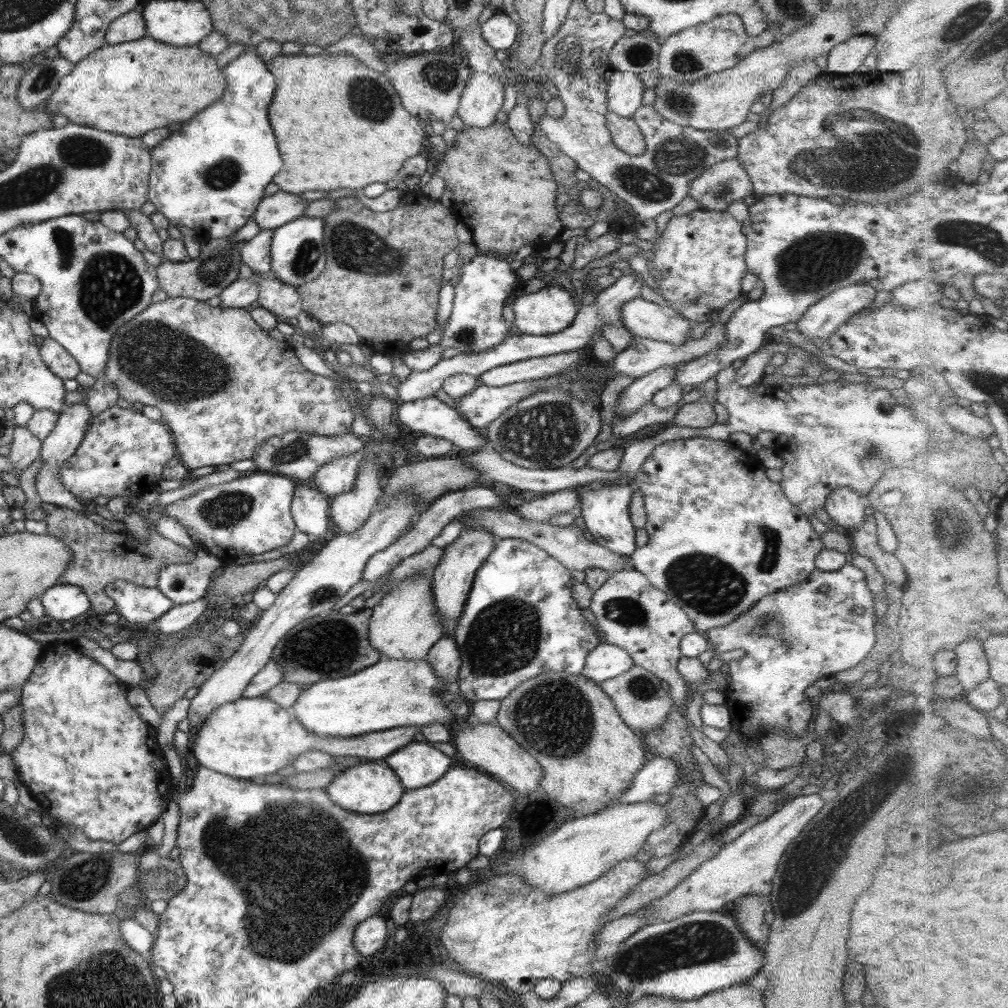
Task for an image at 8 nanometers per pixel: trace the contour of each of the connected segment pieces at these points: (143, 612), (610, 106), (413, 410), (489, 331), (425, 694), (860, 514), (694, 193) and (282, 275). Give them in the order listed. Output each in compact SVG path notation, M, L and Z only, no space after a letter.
M115 580L104 591L116 604L115 613L126 620L128 630L152 626L174 606L172 600L168 600L157 586L148 588Z
M615 71L609 77L607 88L607 110L624 119L633 119L642 106L645 85L634 72Z
M436 397L403 403L397 409L396 415L399 422L404 424L406 428L410 428L412 432L422 432L425 435L434 435L451 440L452 444L456 446L456 451L464 450L466 452L477 453L490 446L483 431L466 423L456 411L449 408L444 402L440 402Z
M478 254L473 256L466 264L461 266L458 276L453 281L454 286L454 299L453 307L448 320L444 328L444 335L442 340L437 345L429 345L426 350L408 351L402 357L402 363L405 364L412 372L425 372L430 370L438 364L442 359L442 352L448 349L455 349L459 354L476 354L484 352L488 349L495 348L497 344L502 343L504 339L508 338L514 333L513 325L504 320L502 315L502 308L504 300L513 294L517 290L522 288L522 282L518 275L510 267L512 257L510 256L498 256L489 254Z
M382 656L372 666L352 676L320 680L300 693L293 713L310 732L321 737L355 737L396 727L447 725L455 715L444 704L440 694L449 688L424 658L396 660Z
M847 486L832 489L823 508L830 515L835 527L848 534L859 527L869 513L865 499Z
M737 156L730 160L713 164L696 180L693 180L689 190L689 196L699 202L700 209L711 211L724 210L731 202L741 201L745 196L752 194L754 194L753 182Z
M302 216L275 229L272 239L272 268L278 279L293 287L312 282L325 269L327 252L324 246L325 220Z

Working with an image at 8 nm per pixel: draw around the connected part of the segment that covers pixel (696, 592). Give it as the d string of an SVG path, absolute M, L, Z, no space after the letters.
M698 435L692 438L670 440L652 451L648 459L642 464L636 474L635 485L643 494L646 524L645 529L649 540L646 545L638 547L630 556L633 568L648 577L650 584L662 590L673 600L684 613L694 622L696 631L703 633L711 628L718 628L732 623L740 614L752 608L757 600L767 594L782 590L783 588L798 584L815 569L815 556L824 548L819 534L812 528L809 518L796 508L783 493L781 483L774 483L766 476L765 467L756 456L740 450L730 440L721 441Z

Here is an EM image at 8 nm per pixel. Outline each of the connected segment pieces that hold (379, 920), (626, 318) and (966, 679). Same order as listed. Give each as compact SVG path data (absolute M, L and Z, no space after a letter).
M379 915L371 916L361 922L355 930L354 948L360 955L370 956L378 952L386 942L388 932L386 921Z
M637 295L621 306L622 325L633 336L682 345L693 324L672 307L646 301Z
M970 639L955 648L959 656L957 675L970 692L991 678L991 664L984 641Z

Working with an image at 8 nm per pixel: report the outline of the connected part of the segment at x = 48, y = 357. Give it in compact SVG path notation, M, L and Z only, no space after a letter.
M52 338L44 339L39 350L46 367L63 381L72 380L72 378L76 378L81 373L80 366L76 363L76 360Z

